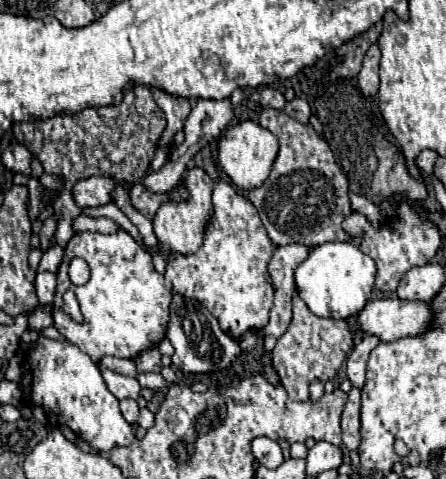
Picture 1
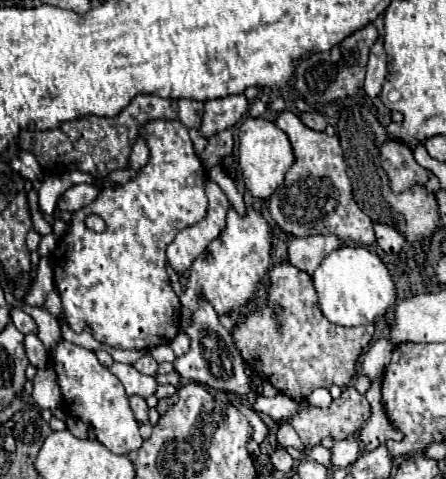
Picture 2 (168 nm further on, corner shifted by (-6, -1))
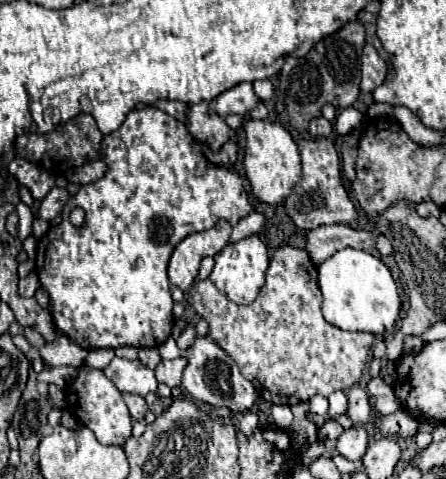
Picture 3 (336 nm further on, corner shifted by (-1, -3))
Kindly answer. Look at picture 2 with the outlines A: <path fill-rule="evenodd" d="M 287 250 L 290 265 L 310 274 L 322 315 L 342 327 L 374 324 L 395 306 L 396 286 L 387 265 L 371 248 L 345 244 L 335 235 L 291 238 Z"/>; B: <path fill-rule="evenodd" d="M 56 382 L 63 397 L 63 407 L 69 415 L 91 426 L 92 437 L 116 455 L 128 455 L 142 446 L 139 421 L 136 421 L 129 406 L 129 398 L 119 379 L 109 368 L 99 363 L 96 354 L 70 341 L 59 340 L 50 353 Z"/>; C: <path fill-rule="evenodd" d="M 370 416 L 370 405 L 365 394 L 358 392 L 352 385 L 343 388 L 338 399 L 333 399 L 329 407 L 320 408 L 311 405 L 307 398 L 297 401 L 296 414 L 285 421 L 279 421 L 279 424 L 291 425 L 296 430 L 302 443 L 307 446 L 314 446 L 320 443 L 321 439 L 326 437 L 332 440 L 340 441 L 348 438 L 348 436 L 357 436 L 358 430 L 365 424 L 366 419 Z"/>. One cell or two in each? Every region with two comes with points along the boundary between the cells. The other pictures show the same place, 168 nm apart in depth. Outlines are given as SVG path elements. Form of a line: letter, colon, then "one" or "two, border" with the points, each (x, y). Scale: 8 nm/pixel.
A: two, border (345, 245), (333, 250), (311, 273), (311, 276)
B: one
C: one

